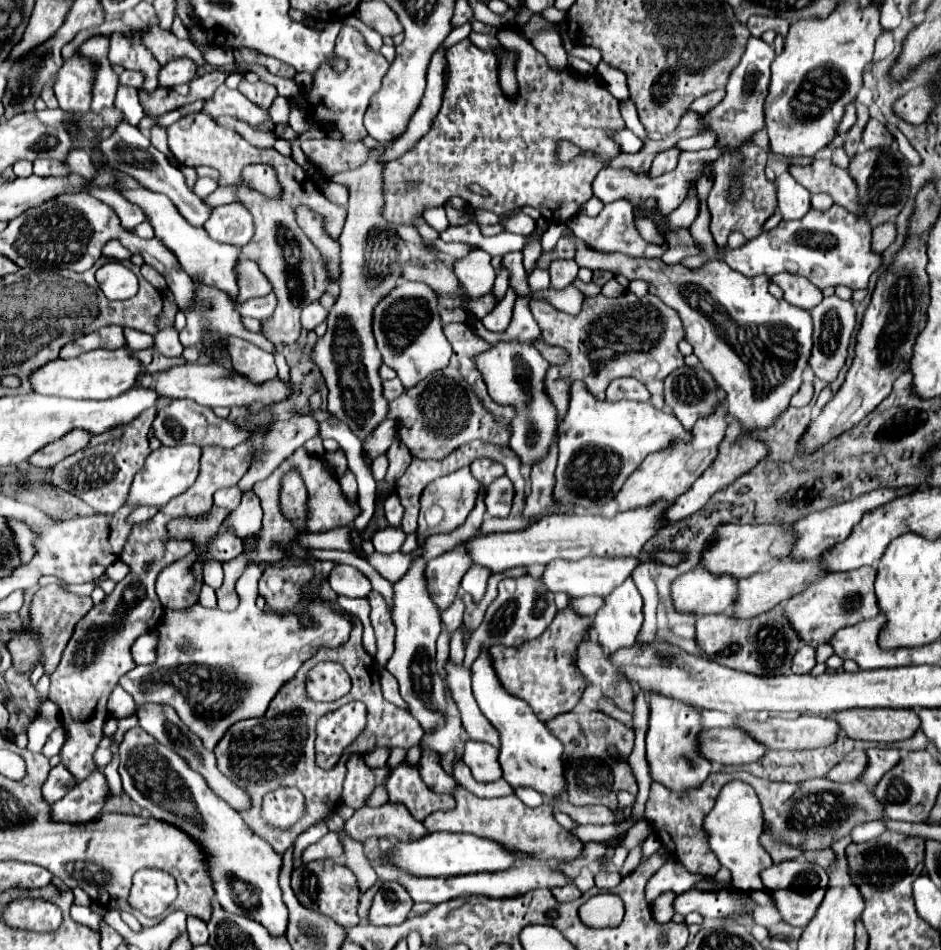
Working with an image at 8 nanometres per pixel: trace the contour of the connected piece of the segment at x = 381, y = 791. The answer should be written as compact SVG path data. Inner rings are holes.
M381 784L375 788L373 794L367 799L366 805L377 807L388 801L388 792L385 784Z

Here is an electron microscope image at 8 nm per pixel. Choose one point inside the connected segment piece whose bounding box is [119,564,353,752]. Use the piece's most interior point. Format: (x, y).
(215, 668)

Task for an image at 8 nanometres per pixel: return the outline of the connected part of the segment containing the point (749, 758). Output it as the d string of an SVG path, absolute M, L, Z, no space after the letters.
M711 728L697 736L697 750L711 762L723 766L741 766L763 758L765 746L757 744L741 728Z

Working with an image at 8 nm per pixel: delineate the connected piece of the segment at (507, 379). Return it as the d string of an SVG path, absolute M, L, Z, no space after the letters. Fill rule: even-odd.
M497 342L495 348L477 356L475 364L485 378L491 398L499 404L513 404L517 408L517 416L511 424L513 436L509 440L509 446L525 466L535 464L549 452L551 438L557 426L553 404L543 392L543 376L549 368L549 362L531 346L531 342Z

